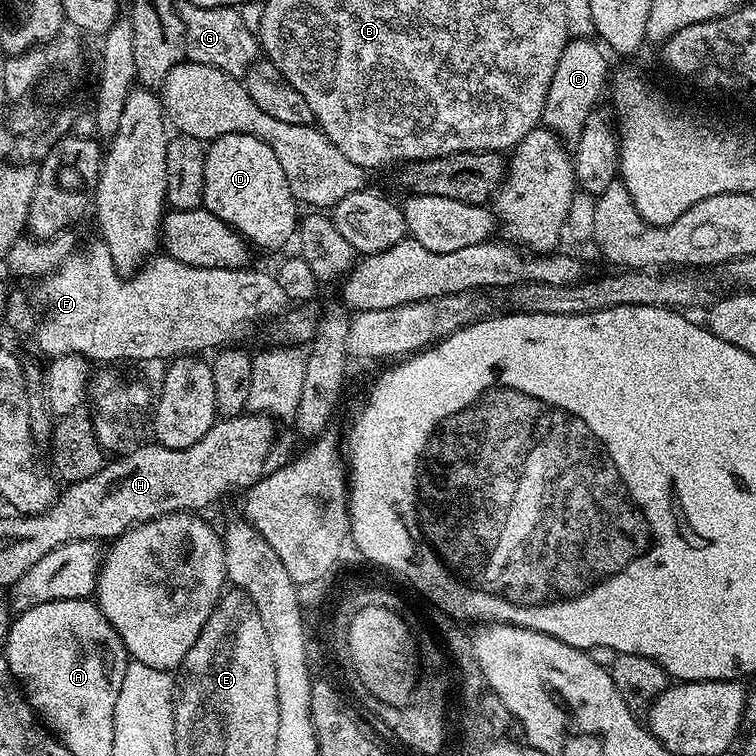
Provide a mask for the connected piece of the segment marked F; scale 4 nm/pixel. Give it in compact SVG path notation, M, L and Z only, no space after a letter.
M96 242L96 244L90 245L89 248L83 248L79 249L78 254L64 261L55 272L43 277L35 286L28 286L28 289L20 288L17 292L16 289L9 291L6 323L18 335L32 340L33 346L44 355L44 358L78 354L79 356L85 356L89 362L97 362L96 360L164 360L163 362L168 362L177 356L199 353L201 351L199 348L219 350L231 345L233 342L239 341L236 339L251 324L256 324L259 320L266 319L267 316L272 316L271 318L279 317L290 304L286 294L282 294L282 286L278 286L275 275L271 271L259 272L255 266L247 268L195 268L194 266L186 266L182 262L178 262L173 256L156 254L145 263L143 268L125 278L114 266L114 258L110 258L110 250L103 242Z

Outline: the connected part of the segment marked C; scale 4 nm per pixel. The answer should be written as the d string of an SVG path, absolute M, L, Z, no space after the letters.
M572 38L562 50L562 58L558 58L554 78L550 78L550 90L546 90L542 124L560 137L565 145L574 146L578 143L586 122L594 115L595 108L592 107L599 102L603 92L605 95L610 71L608 72L608 60L603 51L605 49L595 39Z

